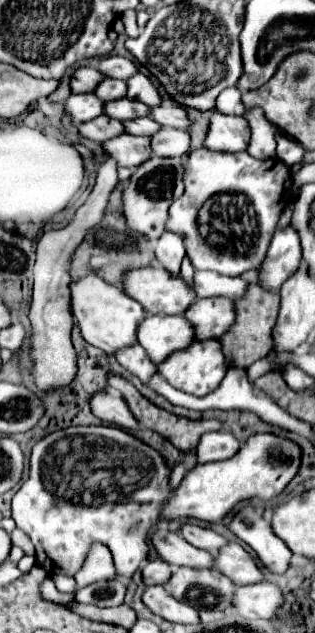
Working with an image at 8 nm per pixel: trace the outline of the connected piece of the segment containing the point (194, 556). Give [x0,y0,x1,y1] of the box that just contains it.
[153,523,213,569]

